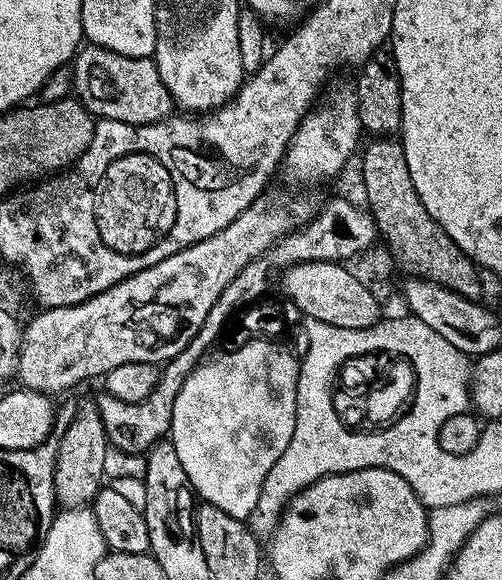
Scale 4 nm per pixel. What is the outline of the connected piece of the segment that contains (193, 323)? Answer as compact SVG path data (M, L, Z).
M270 195L258 197L217 235L201 239L81 303L39 311L21 329L18 384L56 395L90 377L106 378L113 367L125 363L158 366L171 361L201 331L217 295L233 283L237 274L287 233L303 228L316 212L316 202L307 197L292 201Z

